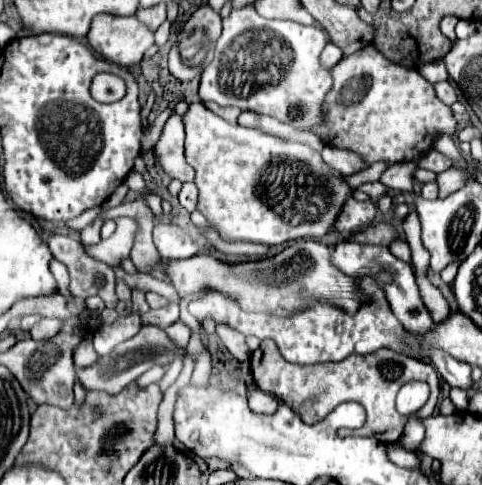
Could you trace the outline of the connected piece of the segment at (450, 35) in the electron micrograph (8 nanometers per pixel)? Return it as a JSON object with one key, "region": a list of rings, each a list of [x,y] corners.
{"region":[[[444,17],[441,21],[442,33],[452,42],[456,40],[455,26],[459,19],[457,17]]]}

